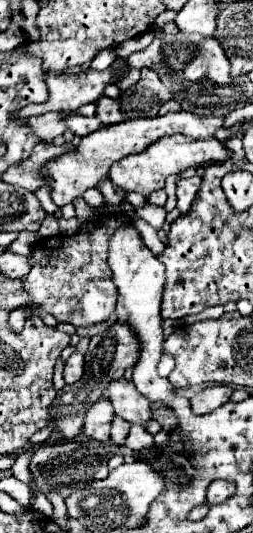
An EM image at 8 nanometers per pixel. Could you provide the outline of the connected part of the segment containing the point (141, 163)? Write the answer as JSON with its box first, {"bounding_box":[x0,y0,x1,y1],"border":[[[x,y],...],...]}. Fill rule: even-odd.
{"bounding_box":[109,134,231,196],"border":[[[173,134],[167,138],[159,138],[159,142],[153,142],[147,150],[139,154],[131,154],[129,158],[123,158],[115,162],[109,170],[109,180],[117,186],[123,188],[125,192],[139,192],[143,196],[149,196],[155,190],[161,190],[165,184],[165,178],[177,172],[183,172],[187,168],[199,168],[203,164],[211,162],[225,162],[231,156],[229,150],[223,148],[223,144],[217,138],[203,138],[203,140],[191,140],[183,138],[183,134]]]}

